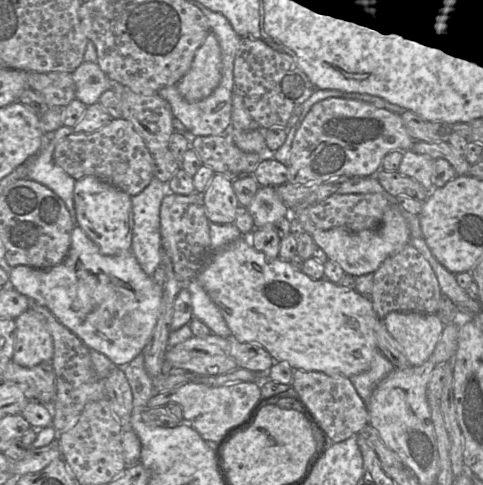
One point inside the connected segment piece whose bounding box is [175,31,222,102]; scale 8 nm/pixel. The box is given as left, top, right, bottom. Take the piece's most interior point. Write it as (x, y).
(204, 74)

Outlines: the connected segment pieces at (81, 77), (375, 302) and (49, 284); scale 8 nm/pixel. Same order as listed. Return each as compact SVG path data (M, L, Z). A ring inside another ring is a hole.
M82 62L72 73L76 99L86 106L97 103L101 94L111 88L110 79L95 62Z
M411 244L389 256L373 273L373 286L369 299L379 319L390 312L417 312L436 314L441 289L437 277L423 255Z
M78 225L73 228L71 246L62 263L49 269L15 266L9 273L9 286L32 302L46 307L90 350L104 354L115 366L129 363L142 352L157 324L163 298L163 290L144 272L131 250L105 255Z

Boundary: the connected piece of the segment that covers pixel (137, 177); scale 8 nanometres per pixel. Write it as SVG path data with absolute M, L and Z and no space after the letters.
M112 118L108 124L91 133L66 136L55 146L53 158L75 180L95 176L130 196L143 191L154 177L152 154L133 124L124 118Z

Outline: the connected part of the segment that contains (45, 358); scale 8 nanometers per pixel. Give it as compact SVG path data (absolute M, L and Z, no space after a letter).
M29 308L15 319L16 340L11 361L31 368L42 362L51 362L53 339L45 317Z

